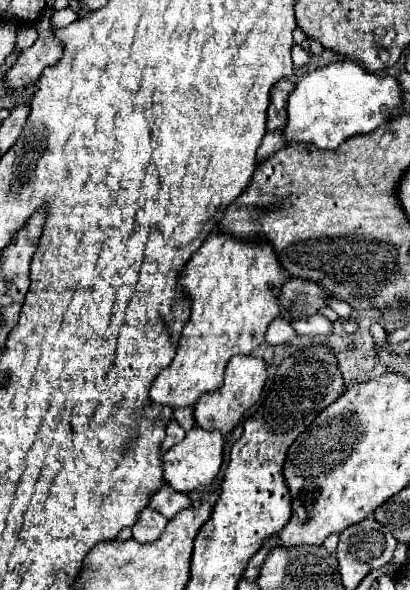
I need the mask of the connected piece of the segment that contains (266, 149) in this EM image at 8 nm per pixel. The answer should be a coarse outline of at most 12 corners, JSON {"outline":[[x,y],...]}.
{"outline":[[281,131],[267,133],[257,149],[257,163],[283,147]]}

